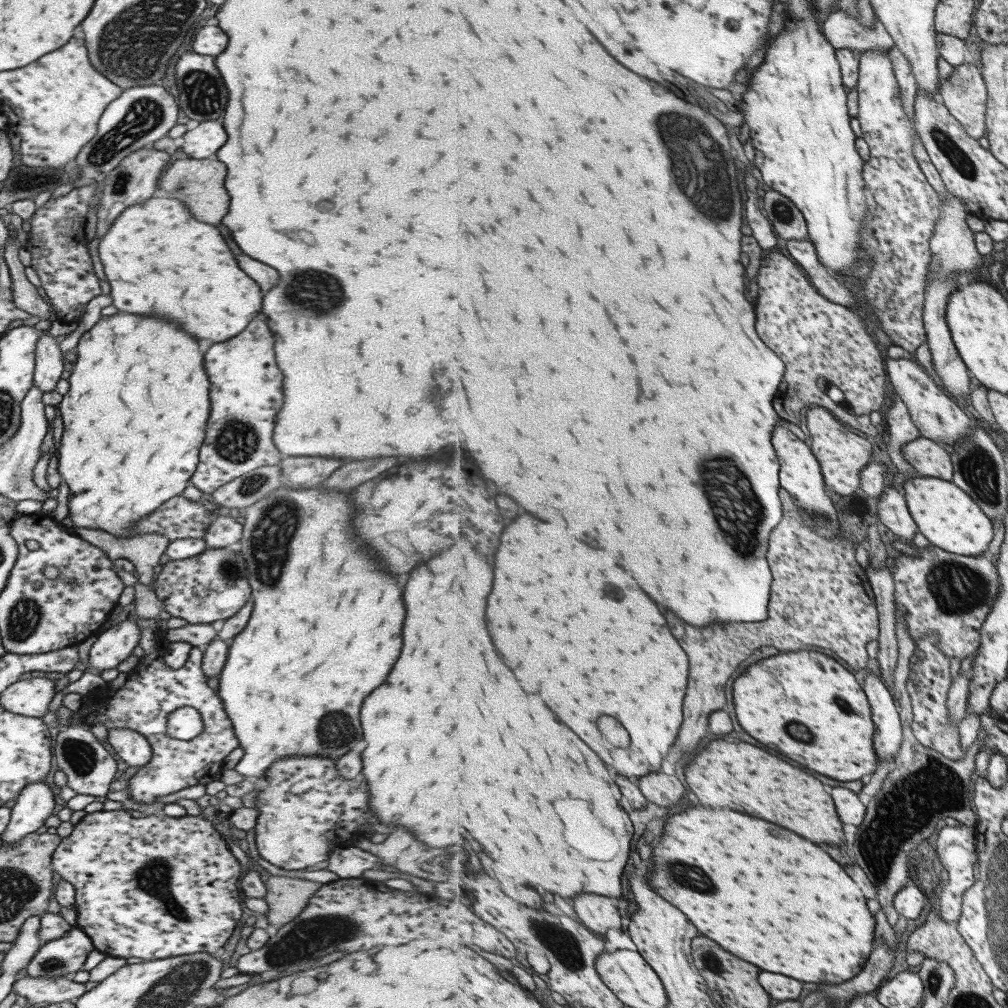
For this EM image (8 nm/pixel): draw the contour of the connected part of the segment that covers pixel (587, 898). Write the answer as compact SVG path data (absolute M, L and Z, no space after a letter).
M581 894L575 900L578 918L594 933L605 936L608 930L623 927L619 908L613 904L613 898L599 894Z

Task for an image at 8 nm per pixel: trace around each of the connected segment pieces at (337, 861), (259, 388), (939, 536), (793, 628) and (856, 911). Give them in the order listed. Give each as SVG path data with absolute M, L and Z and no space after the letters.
M335 847L327 857L327 868L339 879L359 878L365 870L381 870L381 860L353 847Z
M264 318L251 319L237 336L211 344L205 352L205 372L209 376L209 420L198 461L188 483L211 494L217 487L259 468L277 465L283 458L272 441L275 415L281 409L281 372L273 352L273 333Z
M931 477L908 478L903 486L905 498L919 530L939 548L963 556L979 556L989 550L994 539L994 522L977 502L957 484Z
M781 489L781 500L785 502L785 524L773 532L771 548L769 548L769 562L775 579L772 584L771 603L768 606L769 620L765 622L728 622L711 623L707 628L695 628L691 624L685 624L679 616L667 612L669 616L669 628L677 632L677 640L685 644L685 650L689 652L689 658L693 660L693 680L689 680L689 700L685 700L685 728L681 728L681 740L677 740L677 748L683 746L685 752L691 752L697 748L697 744L709 734L709 716L715 710L725 708L727 696L725 686L733 672L761 646L775 646L783 652L797 652L805 646L821 646L833 650L840 658L847 662L854 670L867 670L869 666L869 654L867 644L871 640L878 640L881 634L880 610L877 601L867 583L867 570L857 562L857 550L853 542L845 540L842 536L828 539L803 520L799 508L795 506L795 500L789 492Z
M697 806L697 808L691 808L691 810L671 818L661 840L653 844L653 860L655 860L655 870L649 876L649 880L653 880L653 889L657 888L657 892L671 904L677 904L677 908L681 908L705 936L717 940L725 950L733 952L735 956L741 956L743 960L757 964L763 970L793 976L803 982L841 984L841 982L847 982L853 976L857 976L865 968L865 964L871 956L871 946L873 946L871 942L875 940L875 918L867 906L867 898L863 896L863 890L845 872L845 868L839 862L835 862L821 846L813 844L811 840L805 840L803 836L799 836L787 828L781 828L767 820L759 820L759 818L753 818L753 816L747 816L741 812L733 812L729 808L715 810L715 808Z

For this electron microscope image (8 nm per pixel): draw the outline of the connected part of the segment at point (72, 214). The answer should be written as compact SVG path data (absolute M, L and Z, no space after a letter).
M95 180L93 185L71 189L67 194L50 198L41 207L35 209L29 220L25 250L30 254L30 267L36 272L58 319L79 321L85 305L91 298L99 296L99 281L93 273L91 259L83 239L82 227L87 208L98 207L102 193L102 181Z

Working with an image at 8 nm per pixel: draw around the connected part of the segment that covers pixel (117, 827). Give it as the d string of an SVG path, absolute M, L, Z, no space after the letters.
M124 809L97 811L85 814L77 824L73 825L69 836L61 839L53 855L50 858L51 869L54 870L62 880L71 884L74 889L76 924L92 942L93 948L99 950L107 957L117 958L139 958L141 961L163 960L163 958L173 958L173 956L183 956L205 952L209 955L217 955L221 947L229 938L237 919L241 916L241 906L239 906L238 895L242 894L235 886L237 878L243 874L241 866L233 857L226 842L215 830L213 824L203 817L185 815L179 818L171 818L164 814L149 815L140 818L133 818L129 811Z

